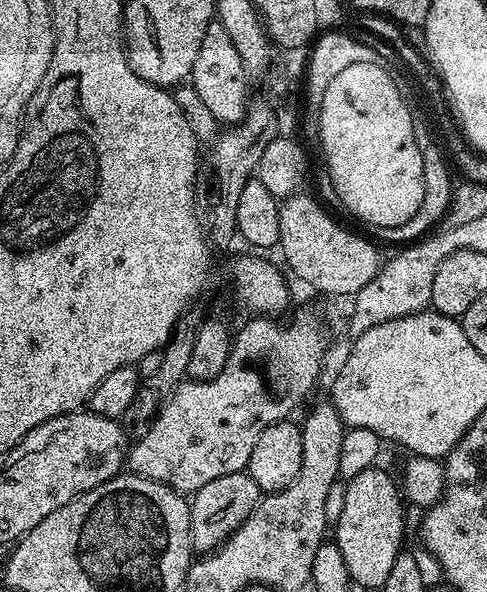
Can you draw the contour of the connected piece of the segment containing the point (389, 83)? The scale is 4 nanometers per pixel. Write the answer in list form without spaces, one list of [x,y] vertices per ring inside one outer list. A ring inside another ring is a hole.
[[[355,63],[342,69],[325,88],[324,98],[320,104],[320,130],[319,146],[323,150],[323,158],[327,161],[327,174],[331,177],[331,186],[335,189],[335,194],[339,197],[339,202],[355,218],[360,218],[363,222],[368,222],[372,228],[381,226],[400,226],[405,224],[405,220],[412,218],[421,208],[421,199],[425,194],[425,180],[423,179],[423,169],[421,168],[421,152],[418,150],[417,140],[413,138],[413,125],[409,118],[409,108],[405,100],[401,98],[393,80],[389,78],[389,73],[384,67],[378,67],[373,63]]]

